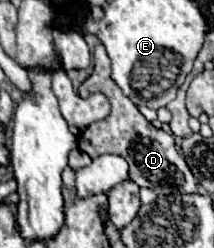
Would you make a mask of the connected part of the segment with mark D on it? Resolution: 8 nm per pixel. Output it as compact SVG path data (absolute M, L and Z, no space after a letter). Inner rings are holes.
M101 44L95 46L93 62L95 62L95 72L81 84L79 94L81 94L81 98L87 98L89 94L95 94L95 92L105 94L109 98L111 106L115 108L115 120L101 120L86 128L77 138L79 150L87 152L91 158L97 158L105 152L121 154L129 162L131 180L135 184L139 184L141 188L147 186L147 188L155 190L157 194L169 196L169 194L175 194L175 192L179 192L179 194L197 192L197 180L195 180L193 172L189 170L185 158L179 154L173 136L159 130L159 128L155 128L151 122L147 122L145 116L139 112L139 108L113 82L113 78L111 78L111 60L109 60L109 56L107 56L107 52Z

